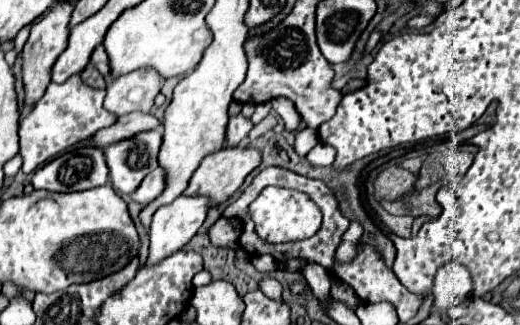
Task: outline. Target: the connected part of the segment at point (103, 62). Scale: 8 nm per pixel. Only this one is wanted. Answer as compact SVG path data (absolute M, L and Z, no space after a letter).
M99 45L99 47L95 47L95 51L93 51L93 55L91 55L91 61L89 61L93 67L97 67L97 71L107 79L107 53L105 53L105 49L103 49L103 45Z

